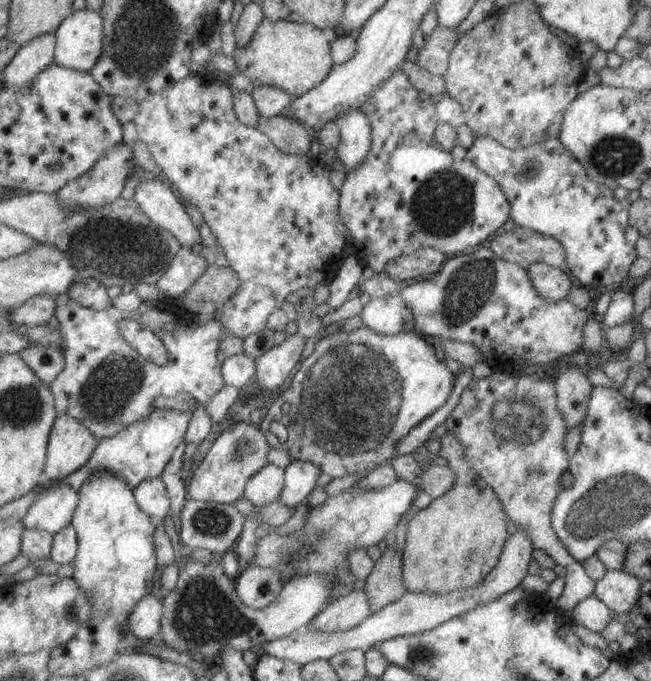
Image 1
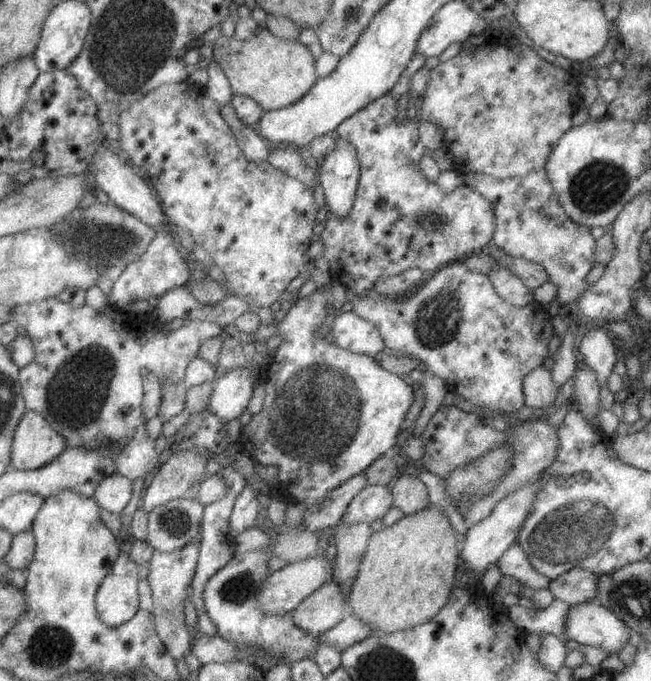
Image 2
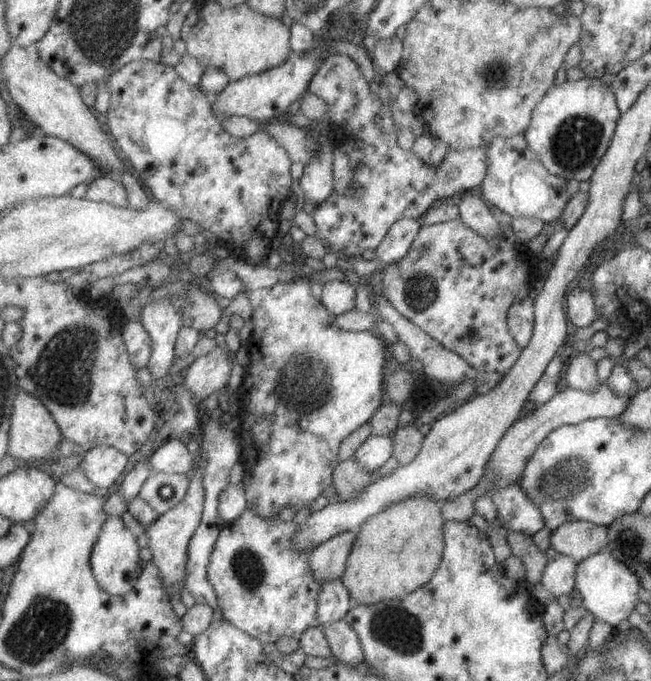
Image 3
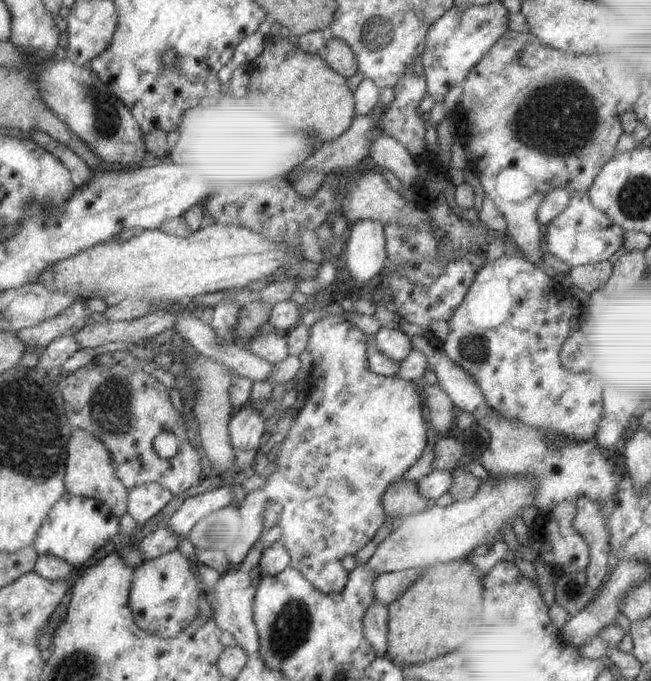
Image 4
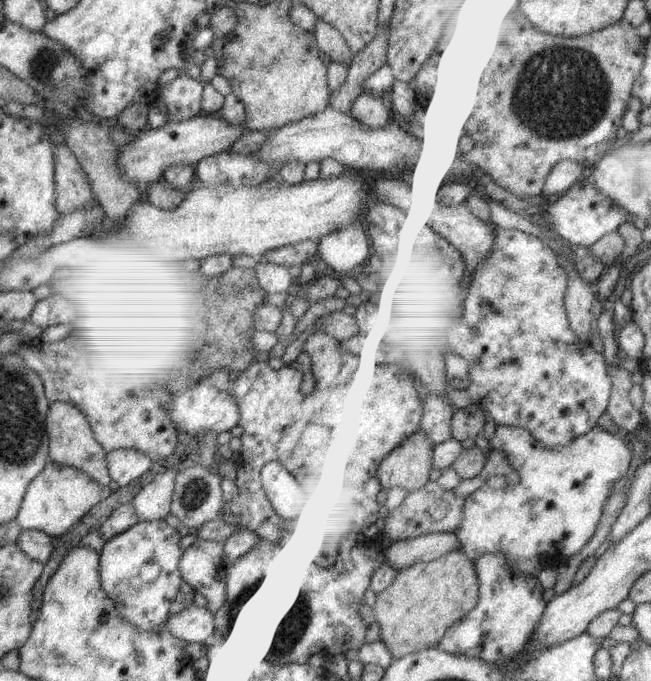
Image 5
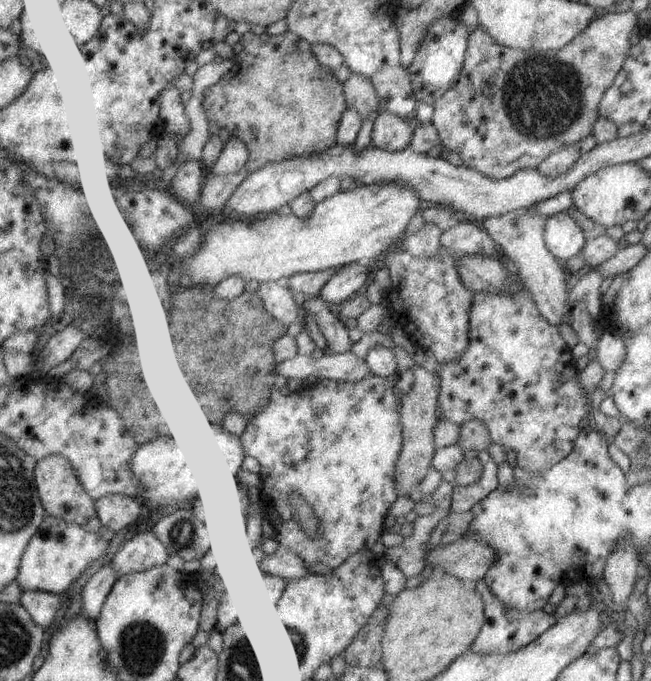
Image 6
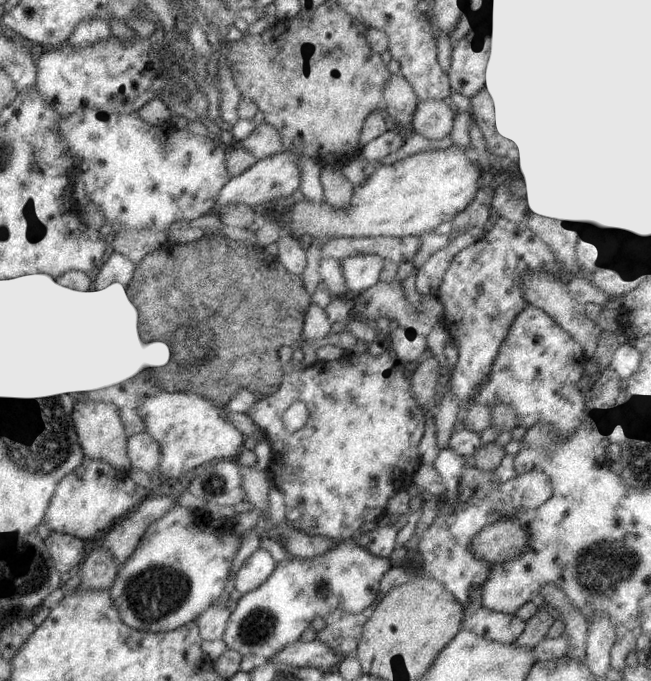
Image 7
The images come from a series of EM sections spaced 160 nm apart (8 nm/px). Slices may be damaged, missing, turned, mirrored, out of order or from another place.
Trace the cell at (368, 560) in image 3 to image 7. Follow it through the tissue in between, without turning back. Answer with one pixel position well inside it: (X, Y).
(417, 620)

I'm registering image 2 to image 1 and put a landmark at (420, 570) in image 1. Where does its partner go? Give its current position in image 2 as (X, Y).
(376, 585)

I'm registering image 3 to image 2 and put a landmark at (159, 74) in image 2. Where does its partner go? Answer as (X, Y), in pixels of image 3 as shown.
(131, 44)

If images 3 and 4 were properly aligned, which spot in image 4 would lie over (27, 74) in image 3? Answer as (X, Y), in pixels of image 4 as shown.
(88, 107)

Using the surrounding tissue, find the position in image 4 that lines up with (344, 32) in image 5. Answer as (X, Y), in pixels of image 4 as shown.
(374, 66)

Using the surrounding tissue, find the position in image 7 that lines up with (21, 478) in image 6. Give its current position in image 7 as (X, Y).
(58, 412)

